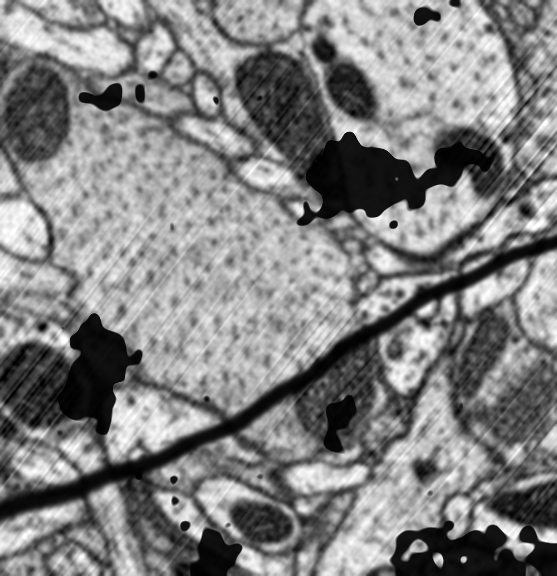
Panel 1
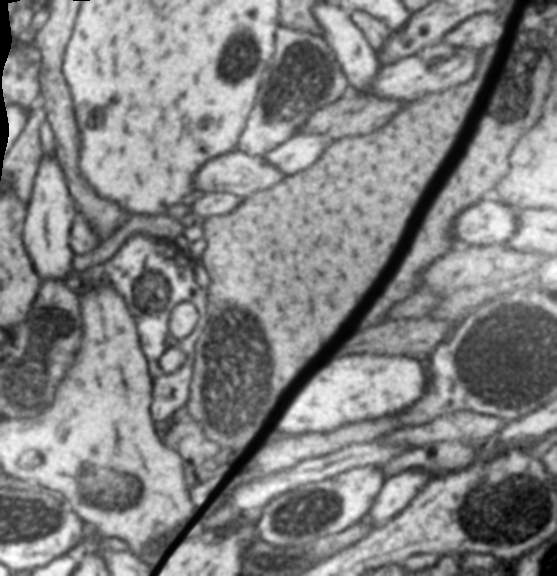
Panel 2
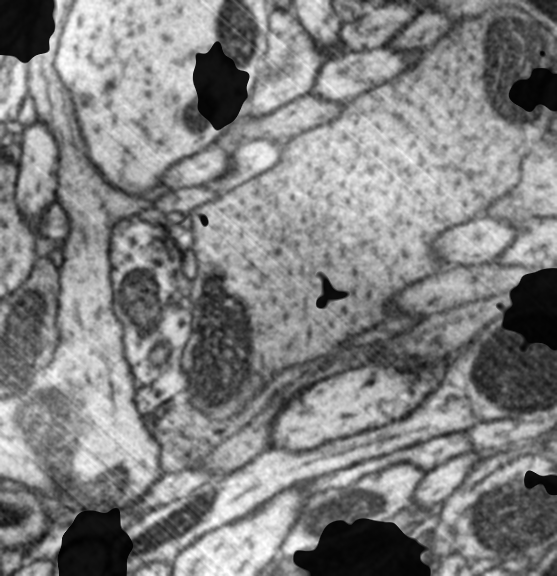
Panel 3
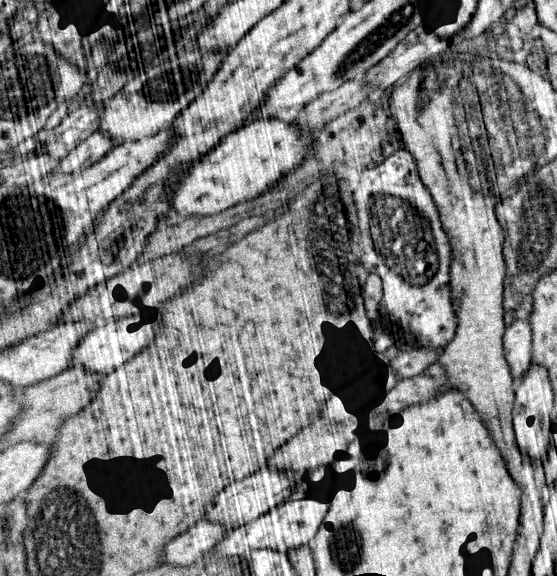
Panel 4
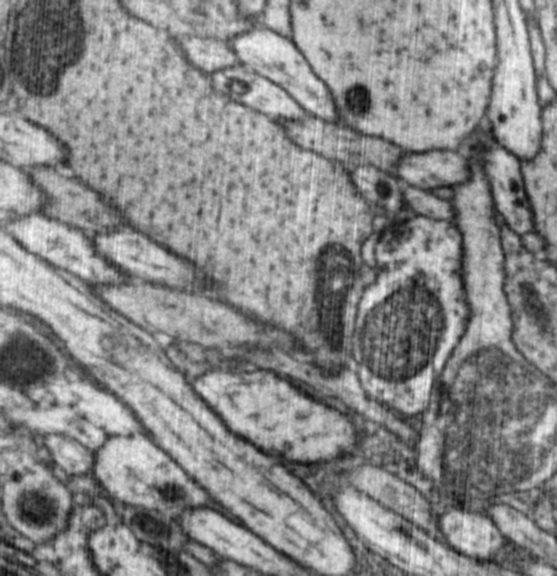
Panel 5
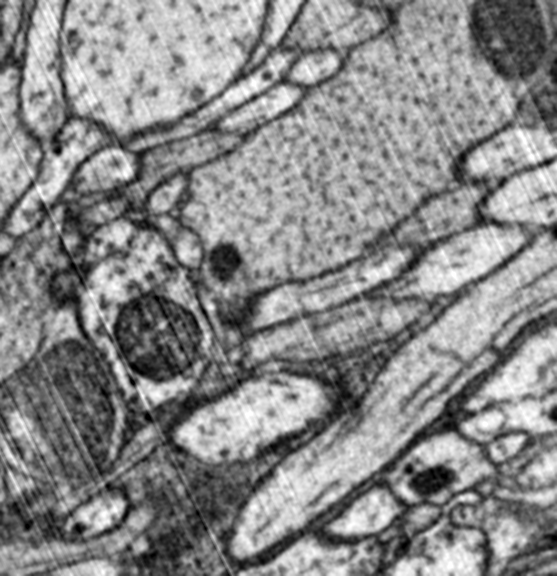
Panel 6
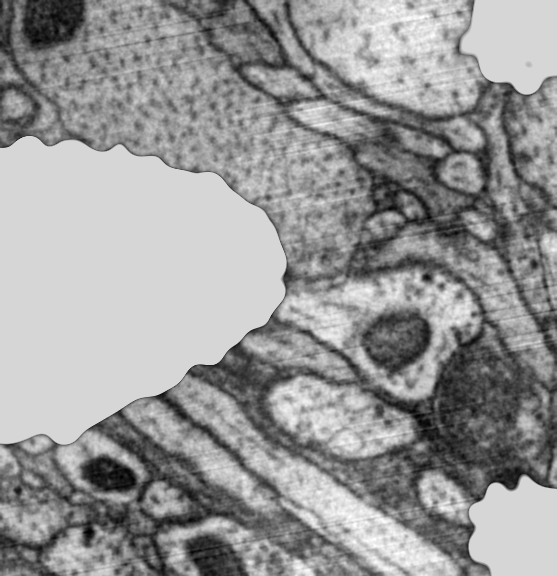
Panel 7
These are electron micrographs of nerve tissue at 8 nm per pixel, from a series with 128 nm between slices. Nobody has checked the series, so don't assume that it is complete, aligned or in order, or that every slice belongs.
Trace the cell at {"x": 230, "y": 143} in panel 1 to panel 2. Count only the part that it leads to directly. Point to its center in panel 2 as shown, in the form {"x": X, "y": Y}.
{"x": 290, "y": 158}

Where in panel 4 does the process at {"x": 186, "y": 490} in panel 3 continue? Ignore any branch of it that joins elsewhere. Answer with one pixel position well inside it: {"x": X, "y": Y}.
{"x": 418, "y": 47}

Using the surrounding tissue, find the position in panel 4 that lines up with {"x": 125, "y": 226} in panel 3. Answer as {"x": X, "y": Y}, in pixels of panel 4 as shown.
{"x": 437, "y": 336}

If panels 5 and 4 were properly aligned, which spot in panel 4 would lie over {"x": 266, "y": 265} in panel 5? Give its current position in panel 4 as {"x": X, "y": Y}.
{"x": 269, "y": 312}

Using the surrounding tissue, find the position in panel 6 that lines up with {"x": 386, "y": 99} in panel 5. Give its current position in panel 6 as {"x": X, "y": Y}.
{"x": 170, "y": 99}

